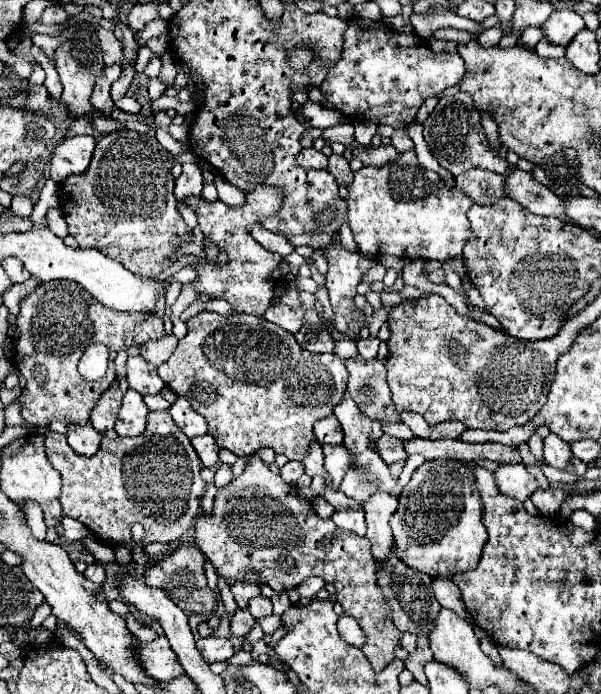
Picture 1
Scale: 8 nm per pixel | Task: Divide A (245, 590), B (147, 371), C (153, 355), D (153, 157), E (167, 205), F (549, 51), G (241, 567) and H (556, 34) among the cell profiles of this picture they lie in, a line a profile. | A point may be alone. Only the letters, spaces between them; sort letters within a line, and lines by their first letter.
A
B
C
D E
F
G
H

